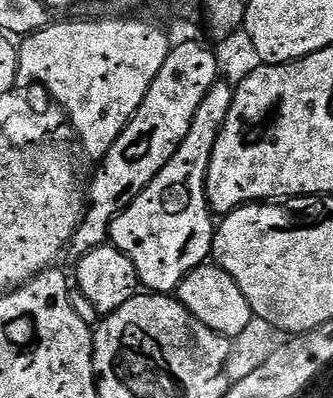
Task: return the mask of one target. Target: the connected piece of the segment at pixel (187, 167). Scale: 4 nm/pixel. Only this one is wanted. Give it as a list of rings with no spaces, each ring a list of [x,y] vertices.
[[[219,81],[207,93],[207,97],[203,97],[203,102],[199,104],[199,109],[195,109],[195,117],[191,121],[191,129],[187,129],[187,137],[183,137],[183,145],[179,145],[179,149],[175,153],[175,157],[171,157],[171,161],[167,161],[167,165],[163,165],[163,169],[159,169],[159,173],[155,177],[155,181],[151,181],[151,185],[147,185],[147,189],[143,189],[143,193],[139,193],[139,197],[135,197],[135,201],[131,205],[127,205],[127,209],[123,209],[123,213],[119,213],[119,217],[115,217],[115,221],[109,227],[109,237],[112,246],[119,248],[127,257],[131,257],[131,261],[137,270],[137,277],[140,286],[149,293],[173,293],[177,287],[187,277],[189,271],[194,271],[196,267],[202,266],[210,258],[213,250],[213,233],[215,230],[215,216],[209,210],[209,198],[207,197],[207,173],[209,172],[209,162],[211,161],[211,153],[215,149],[215,141],[219,137],[219,133],[223,129],[223,125],[227,121],[227,113],[231,113],[231,101],[233,100],[234,88],[228,87],[225,81]]]

